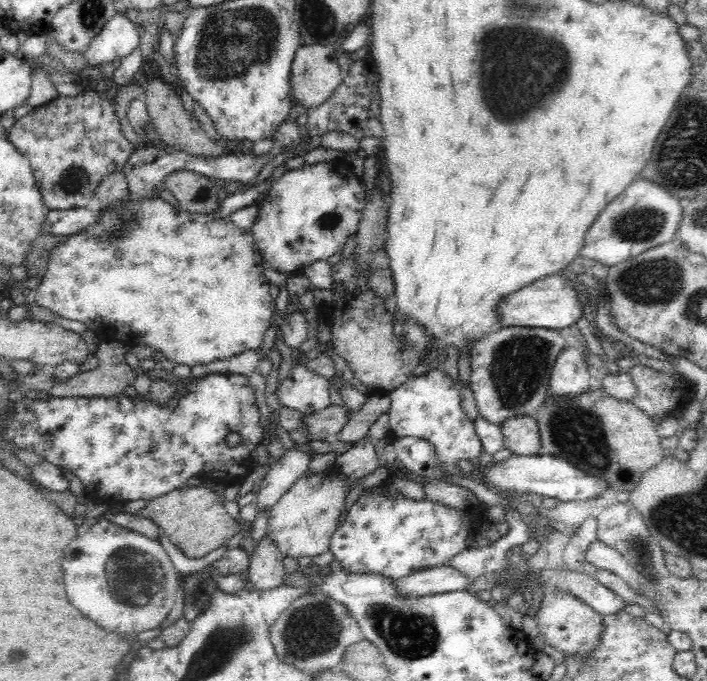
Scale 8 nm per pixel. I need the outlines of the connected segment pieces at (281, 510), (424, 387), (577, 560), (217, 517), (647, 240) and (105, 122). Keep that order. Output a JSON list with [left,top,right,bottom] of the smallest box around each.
[[265,472,352,561],[387,370,482,466],[563,516,597,573],[138,484,242,560],[581,178,682,267],[8,91,135,210]]

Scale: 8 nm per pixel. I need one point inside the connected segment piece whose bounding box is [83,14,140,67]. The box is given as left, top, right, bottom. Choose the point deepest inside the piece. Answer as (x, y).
(119, 39)

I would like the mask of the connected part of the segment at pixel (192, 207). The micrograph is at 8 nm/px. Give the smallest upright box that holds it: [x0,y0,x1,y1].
[163,170,220,214]

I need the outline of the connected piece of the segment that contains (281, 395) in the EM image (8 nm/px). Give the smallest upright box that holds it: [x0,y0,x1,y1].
[274,364,332,416]

